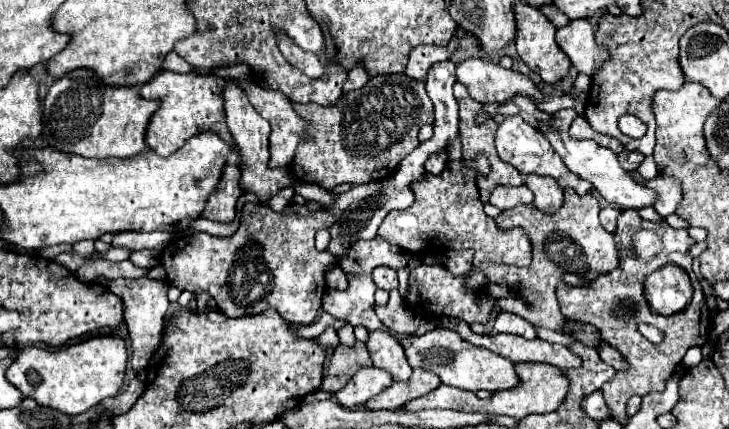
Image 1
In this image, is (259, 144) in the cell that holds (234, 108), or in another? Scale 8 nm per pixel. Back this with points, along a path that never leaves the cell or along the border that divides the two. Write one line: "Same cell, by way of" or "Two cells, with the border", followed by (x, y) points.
Same cell, by way of (247, 143)

